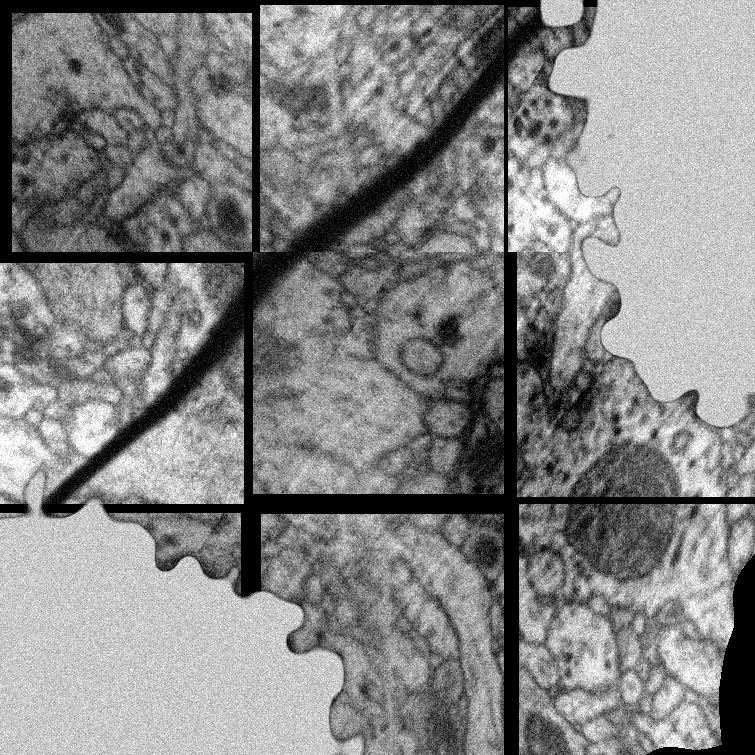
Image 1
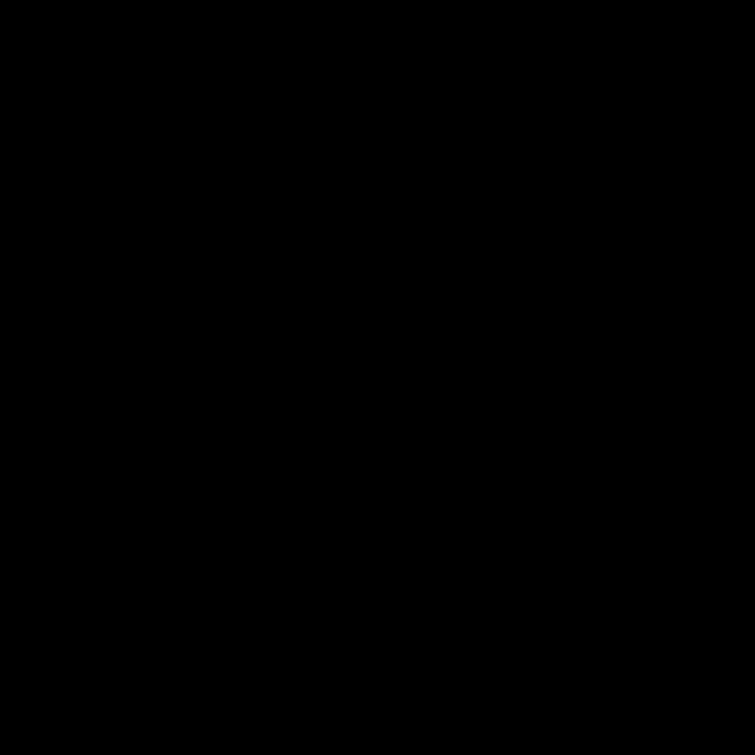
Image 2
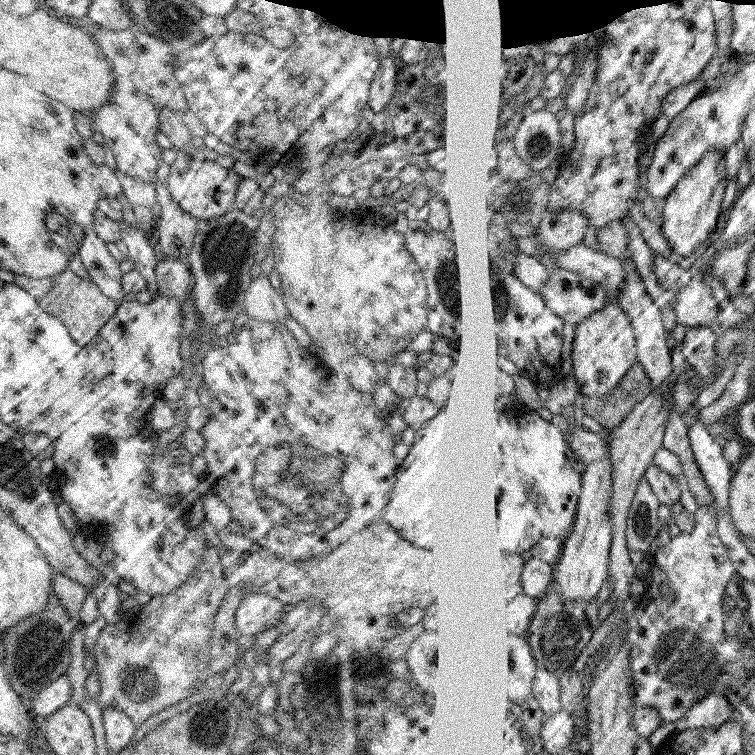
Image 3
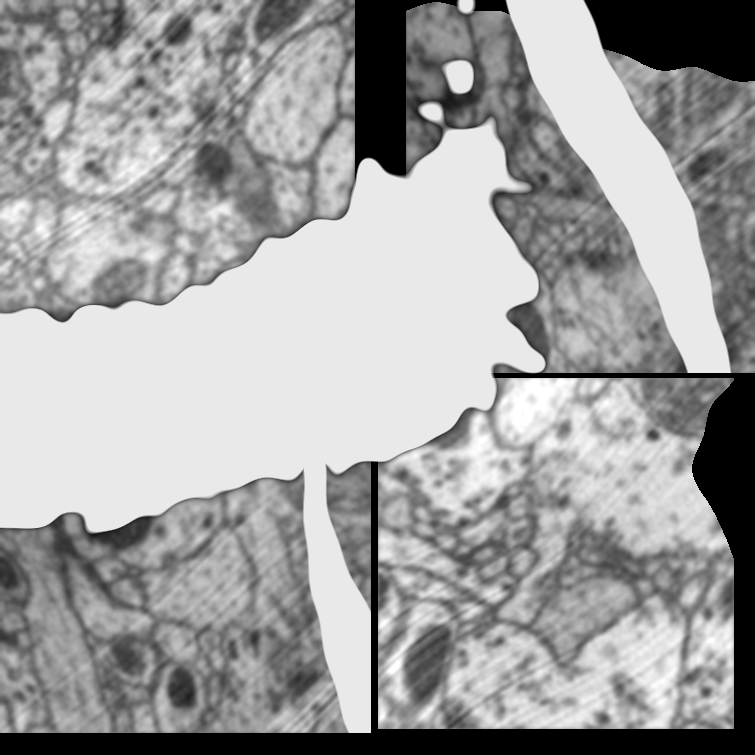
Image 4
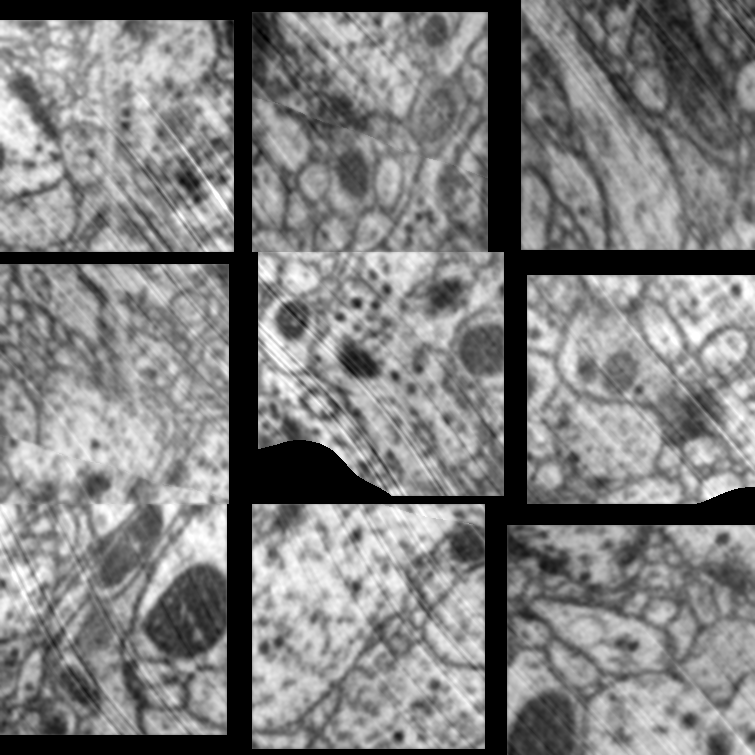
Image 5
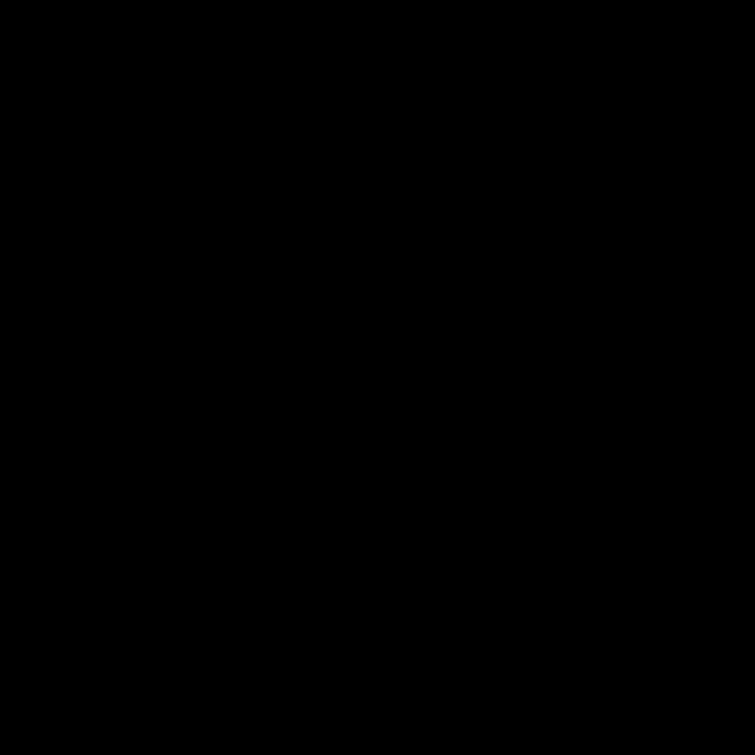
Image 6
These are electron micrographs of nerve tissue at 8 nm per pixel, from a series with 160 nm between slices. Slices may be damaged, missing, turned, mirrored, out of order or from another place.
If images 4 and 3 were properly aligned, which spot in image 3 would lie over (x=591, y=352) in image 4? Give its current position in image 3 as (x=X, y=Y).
(x=400, y=310)

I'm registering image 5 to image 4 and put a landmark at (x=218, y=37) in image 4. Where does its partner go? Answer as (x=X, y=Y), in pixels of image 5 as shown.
(x=395, y=553)

